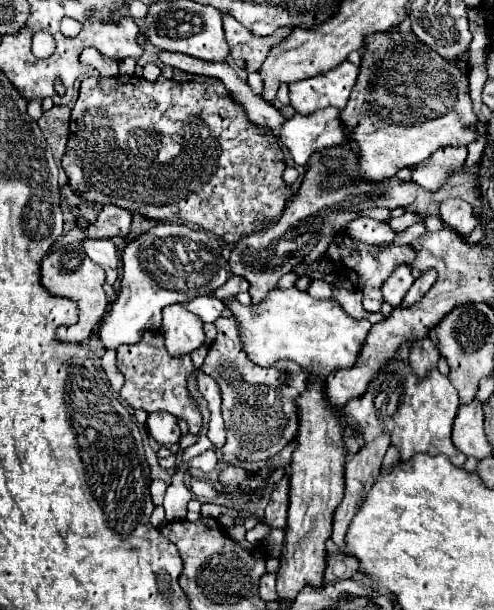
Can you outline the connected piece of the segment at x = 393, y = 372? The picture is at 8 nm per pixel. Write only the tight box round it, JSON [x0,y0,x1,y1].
[344,364,466,468]

